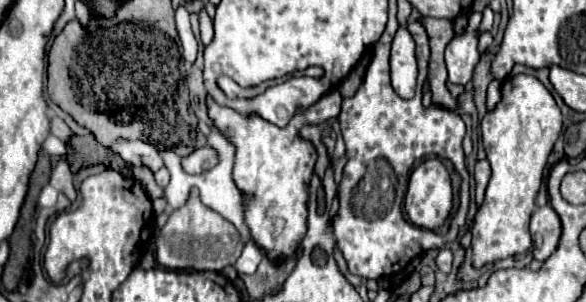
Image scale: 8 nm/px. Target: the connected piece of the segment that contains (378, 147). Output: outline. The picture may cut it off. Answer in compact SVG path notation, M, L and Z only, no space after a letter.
M411 21L409 31L417 43L417 63L419 63L415 97L405 101L391 87L389 69L387 69L389 65L389 23L387 23L385 33L375 45L375 57L365 73L361 87L353 97L343 99L341 113L339 113L339 123L347 145L349 163L345 165L345 175L339 183L339 211L333 219L333 233L337 239L337 247L349 265L349 271L365 279L389 277L401 271L413 257L429 249L441 249L443 245L455 241L459 235L459 229L465 225L465 217L469 209L469 195L461 195L459 211L447 235L435 235L433 231L419 229L409 221L405 221L403 217L403 209L401 209L403 191L415 161L427 155L449 159L459 171L459 175L463 177L463 181L465 183L469 181L463 147L461 147L461 141L465 135L465 123L459 115L451 113L451 110L441 109L433 104L429 109L425 109L421 105L421 95L423 95L421 87L423 87L423 81L427 81L429 37L423 23L419 21Z

